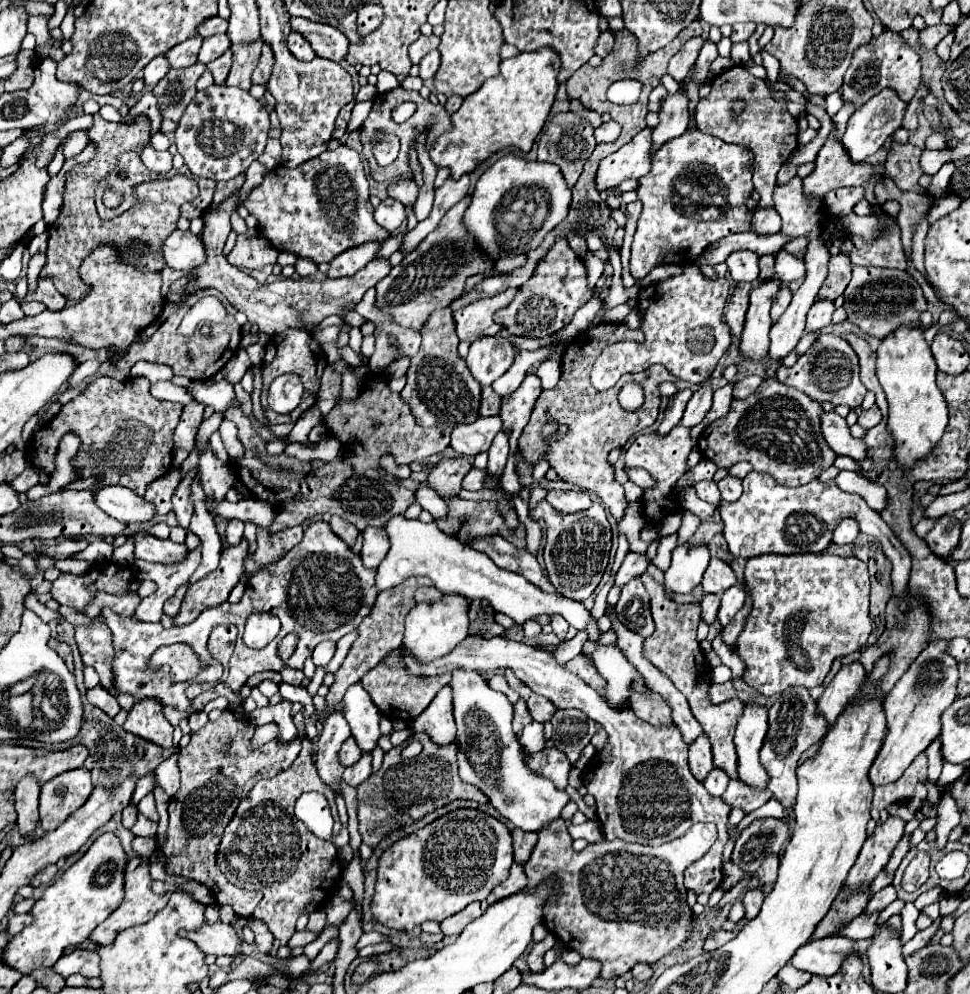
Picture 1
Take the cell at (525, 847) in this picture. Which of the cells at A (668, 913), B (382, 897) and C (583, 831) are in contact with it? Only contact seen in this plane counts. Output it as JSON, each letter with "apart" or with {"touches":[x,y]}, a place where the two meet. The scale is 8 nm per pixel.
{"A":{"touches":[533,848]},"B":{"touches":[512,848]},"C":"apart"}

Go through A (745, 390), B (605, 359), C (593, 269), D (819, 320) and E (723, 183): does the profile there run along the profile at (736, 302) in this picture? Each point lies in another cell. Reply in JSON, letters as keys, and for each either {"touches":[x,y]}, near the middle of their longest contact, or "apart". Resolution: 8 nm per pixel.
{"A":"apart","B":{"touches":[723,317]},"C":"apart","D":"apart","E":"apart"}

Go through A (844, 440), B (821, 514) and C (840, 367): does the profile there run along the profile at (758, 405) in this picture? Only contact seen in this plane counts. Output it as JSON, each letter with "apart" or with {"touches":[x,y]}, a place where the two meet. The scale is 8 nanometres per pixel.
{"A":{"touches":[825,438]},"B":{"touches":[779,482]},"C":{"touches":[799,390]}}

